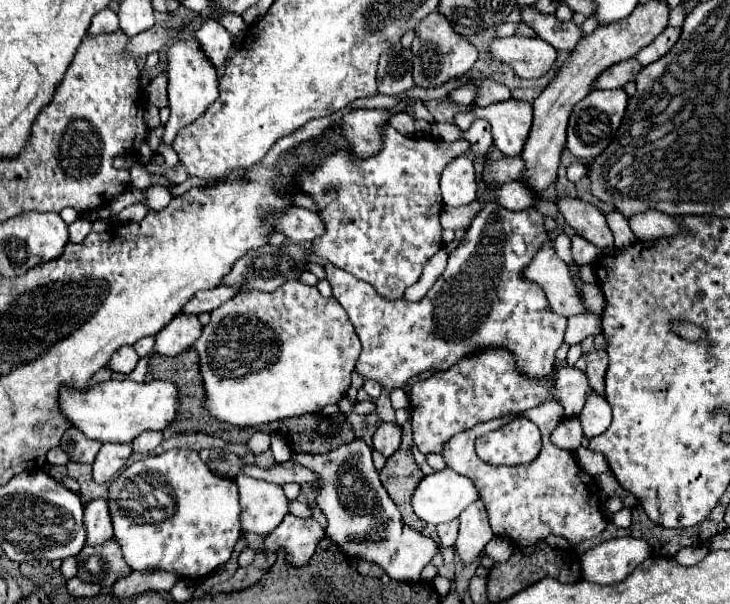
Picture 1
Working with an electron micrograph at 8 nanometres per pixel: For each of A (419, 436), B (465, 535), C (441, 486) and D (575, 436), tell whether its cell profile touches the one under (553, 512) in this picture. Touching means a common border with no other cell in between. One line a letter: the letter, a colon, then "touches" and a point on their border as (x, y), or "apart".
A: touches (474, 426)
B: touches (487, 516)
C: touches (467, 476)
D: touches (556, 443)

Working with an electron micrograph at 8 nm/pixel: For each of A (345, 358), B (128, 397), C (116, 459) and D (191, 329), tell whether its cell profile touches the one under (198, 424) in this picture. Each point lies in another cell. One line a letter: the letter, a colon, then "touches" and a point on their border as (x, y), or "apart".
A: touches (205, 394)
B: touches (178, 392)
C: apart
D: touches (171, 355)

